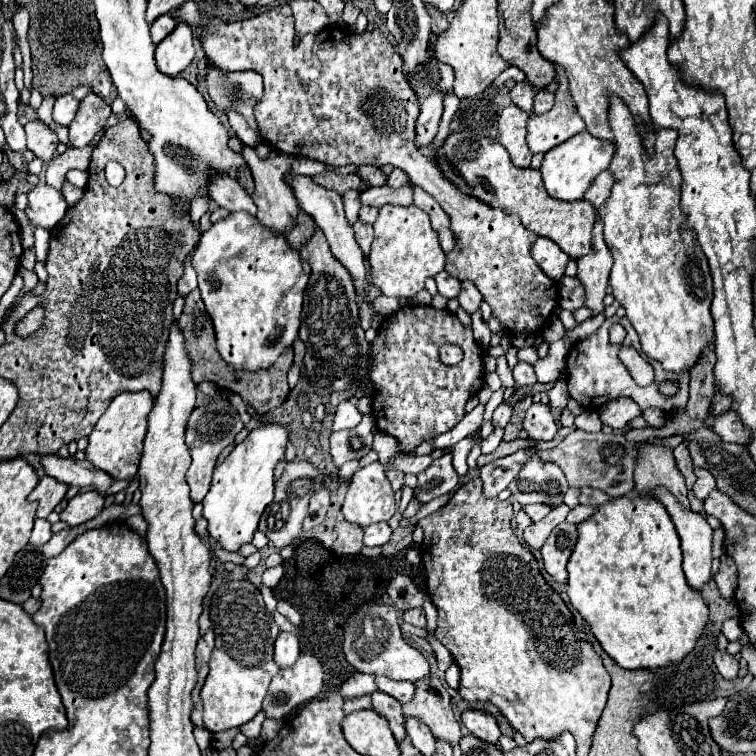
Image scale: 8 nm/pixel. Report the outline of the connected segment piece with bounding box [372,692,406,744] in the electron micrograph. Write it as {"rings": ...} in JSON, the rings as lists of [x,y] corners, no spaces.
{"rings":[[[374,692],[372,694],[372,708],[384,716],[390,724],[390,730],[396,738],[396,742],[400,744],[406,736],[406,730],[404,730],[404,716],[402,716],[402,710],[400,710],[400,702],[398,700],[392,700],[392,696],[384,696],[384,692]]]}

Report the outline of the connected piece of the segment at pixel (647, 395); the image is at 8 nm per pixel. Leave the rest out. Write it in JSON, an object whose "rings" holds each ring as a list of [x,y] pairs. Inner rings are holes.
{"rings":[[[612,316],[612,318],[606,318],[606,322],[592,334],[588,336],[586,340],[580,340],[576,342],[572,348],[570,348],[570,354],[568,354],[568,360],[566,360],[566,370],[568,370],[568,378],[566,378],[566,386],[568,386],[568,394],[570,398],[574,398],[576,402],[580,402],[586,410],[596,410],[600,406],[604,406],[606,402],[610,400],[616,400],[616,398],[632,398],[636,400],[636,404],[646,410],[646,408],[656,408],[656,410],[662,410],[664,414],[676,414],[676,412],[684,412],[686,408],[686,402],[688,402],[688,382],[690,382],[690,376],[688,372],[682,372],[682,374],[674,374],[674,372],[666,372],[662,368],[662,364],[656,364],[656,360],[652,360],[652,366],[654,366],[654,382],[646,388],[640,388],[634,378],[628,374],[626,366],[620,362],[618,358],[618,350],[620,346],[614,346],[608,342],[608,328],[610,324],[622,324],[626,328],[626,338],[620,346],[632,346],[640,352],[640,342],[638,342],[638,334],[636,330],[632,328],[630,320],[628,318],[618,318],[618,316]],[[662,380],[674,380],[674,382],[680,382],[680,392],[674,396],[674,398],[664,398],[660,392],[658,392],[658,384]]]}

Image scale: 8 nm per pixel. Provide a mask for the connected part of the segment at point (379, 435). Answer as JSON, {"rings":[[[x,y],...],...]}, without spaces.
{"rings":[[[376,432],[372,450],[378,454],[378,460],[380,460],[380,464],[384,464],[384,466],[386,466],[388,458],[390,458],[394,452],[400,452],[400,450],[398,450],[398,442],[396,442],[390,434],[384,434],[384,432]]]}

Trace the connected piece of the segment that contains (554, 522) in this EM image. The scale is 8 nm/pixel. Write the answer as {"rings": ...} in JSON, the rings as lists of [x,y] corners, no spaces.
{"rings":[[[560,504],[560,506],[552,508],[552,512],[550,512],[544,520],[530,524],[530,526],[524,530],[524,540],[526,540],[526,544],[532,546],[532,548],[540,548],[540,546],[546,542],[546,538],[550,536],[550,532],[552,532],[560,522],[566,520],[568,512],[570,512],[570,508],[568,508],[566,504]]]}

